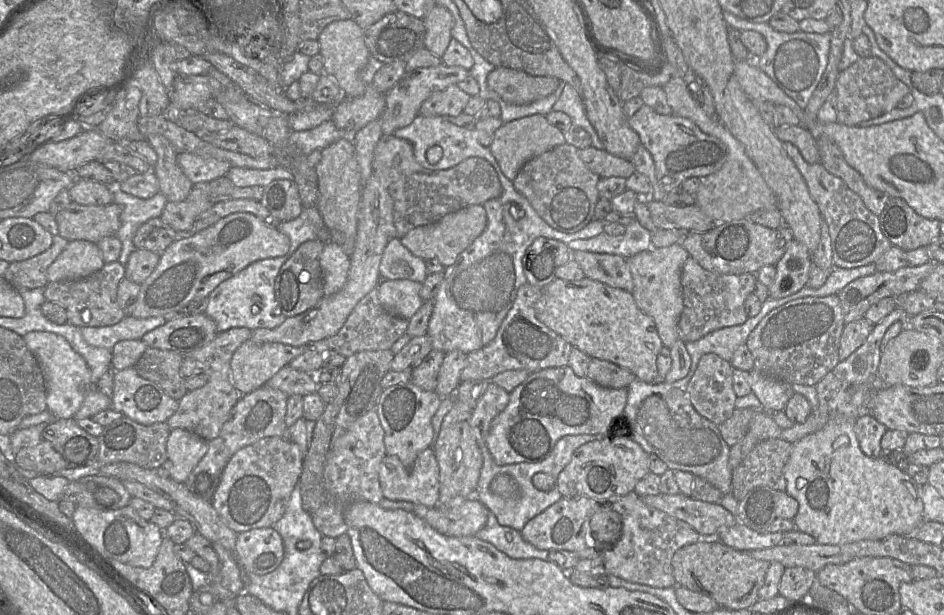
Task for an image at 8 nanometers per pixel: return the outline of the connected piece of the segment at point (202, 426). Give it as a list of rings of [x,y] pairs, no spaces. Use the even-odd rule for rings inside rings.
[[[231,328],[218,333],[202,348],[185,355],[200,363],[203,373],[207,376],[207,383],[198,389],[188,391],[178,401],[177,411],[167,420],[170,429],[185,429],[206,441],[211,441],[219,436],[222,426],[241,397],[231,379],[231,359],[234,352],[244,342],[250,340],[251,335],[252,330],[248,328]]]

